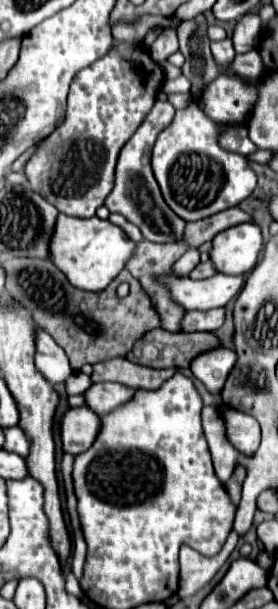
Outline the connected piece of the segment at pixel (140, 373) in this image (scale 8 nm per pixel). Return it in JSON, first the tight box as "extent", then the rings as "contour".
{"extent":[91,357,193,389],"contour":[[[123,357],[99,361],[93,365],[91,381],[113,381],[127,385],[131,389],[159,389],[167,379],[171,379],[175,373],[185,373],[187,377],[193,377],[189,369],[151,369],[143,365],[135,365]]]}

